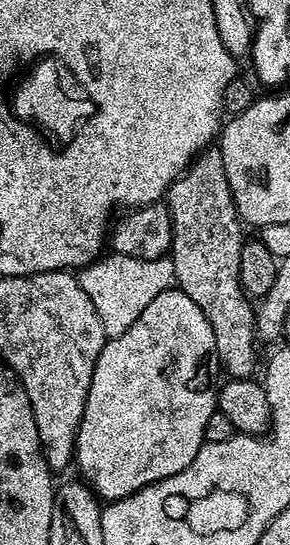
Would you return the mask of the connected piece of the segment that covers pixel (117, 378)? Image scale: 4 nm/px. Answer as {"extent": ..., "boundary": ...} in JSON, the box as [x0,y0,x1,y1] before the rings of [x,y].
{"extent":[74,288,220,502],"boundary":[[[177,288],[160,292],[160,296],[136,316],[136,324],[132,324],[128,332],[106,341],[92,372],[92,384],[74,445],[76,467],[83,474],[81,477],[92,484],[99,499],[119,502],[154,482],[184,472],[184,468],[196,460],[196,452],[200,452],[206,441],[204,427],[208,416],[212,416],[218,405],[216,382],[214,386],[217,374],[220,367],[212,324],[192,296]]]}

